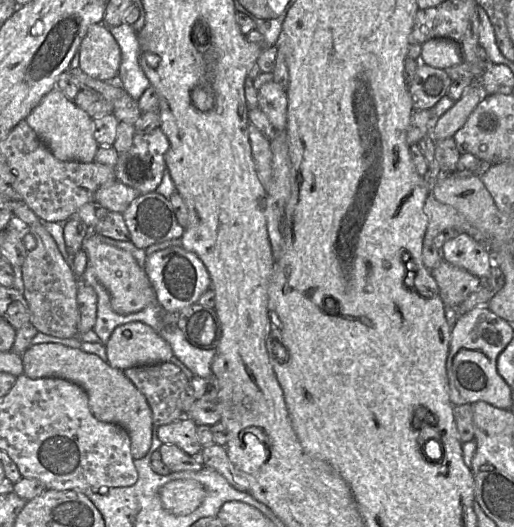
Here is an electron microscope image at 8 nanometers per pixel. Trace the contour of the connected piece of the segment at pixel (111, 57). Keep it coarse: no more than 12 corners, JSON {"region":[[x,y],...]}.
{"region":[[104,23],[88,28],[78,69],[112,81],[121,50]]}

